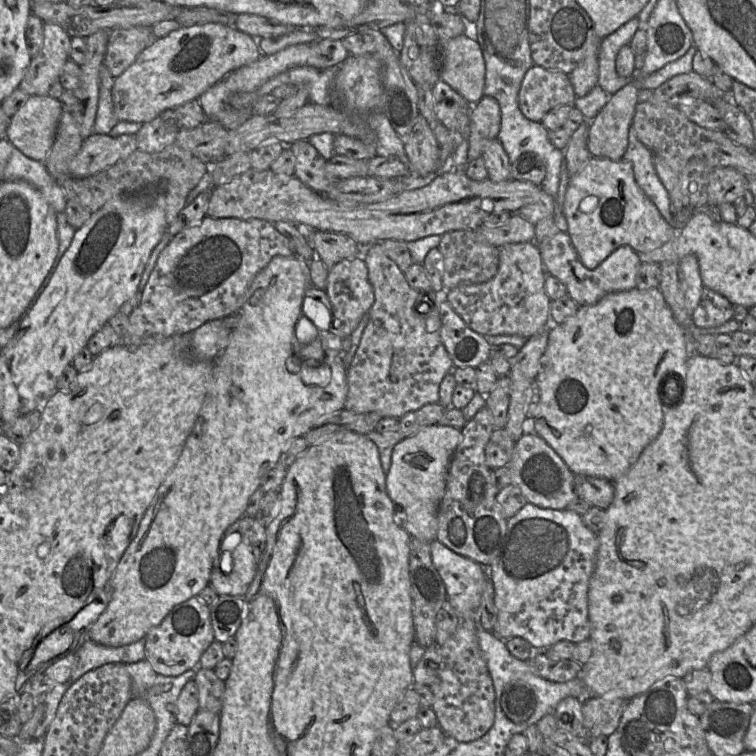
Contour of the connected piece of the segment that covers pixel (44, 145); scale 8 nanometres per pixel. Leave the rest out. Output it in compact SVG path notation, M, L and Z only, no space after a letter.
M30 96L11 117L5 139L29 158L43 162L53 145L62 112L59 99Z

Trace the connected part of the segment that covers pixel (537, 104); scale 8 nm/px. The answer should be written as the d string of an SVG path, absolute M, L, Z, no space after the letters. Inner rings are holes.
M533 65L524 75L518 92L518 104L521 113L530 121L541 122L552 109L574 104L576 95L567 74L561 71L551 71Z

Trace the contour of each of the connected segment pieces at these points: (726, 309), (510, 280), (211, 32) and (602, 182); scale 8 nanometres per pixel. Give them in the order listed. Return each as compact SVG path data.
M703 287L701 298L692 313L694 326L718 327L733 318L733 304L721 294Z
M532 242L506 243L499 248L499 265L494 277L480 284L465 284L446 290L445 299L464 323L482 336L518 335L526 339L549 328L551 299L545 292L544 268L538 244Z
M208 22L181 26L157 38L114 79L110 91L115 115L119 121L140 124L151 121L167 109L199 99L202 93L228 74L261 56L255 38L233 25Z
M590 157L585 166L569 179L563 213L568 225L567 233L580 262L587 269L598 267L620 246L628 245L636 252L646 252L662 246L676 236L676 230L637 185L631 163L622 159Z

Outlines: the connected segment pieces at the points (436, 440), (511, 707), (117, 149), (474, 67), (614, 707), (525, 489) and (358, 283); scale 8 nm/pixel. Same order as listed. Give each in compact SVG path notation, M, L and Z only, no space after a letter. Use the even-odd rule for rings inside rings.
M429 425L402 439L392 451L391 466L386 474L386 489L395 506L400 508L402 526L412 538L428 543L437 539L438 511L461 432L451 426Z
M512 680L504 688L500 699L506 717L514 723L522 723L533 713L536 697L532 688L523 680Z
M92 133L86 139L69 164L69 173L77 178L83 178L96 174L117 162L127 158L137 149L136 137L131 134L122 134L112 137L109 134Z
M462 34L440 40L441 79L457 91L469 104L484 96L485 61L477 40Z
M592 696L582 704L583 725L586 742L601 735L616 732L622 714L629 700L624 698L606 699Z
M535 433L523 434L516 442L508 464L512 483L520 488L529 503L540 508L564 510L575 499L575 474L549 444Z
M347 258L329 268L324 291L330 302L331 323L329 329L342 339L348 338L374 303L374 290L368 278L365 261L359 258Z

